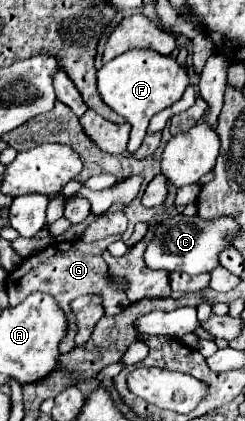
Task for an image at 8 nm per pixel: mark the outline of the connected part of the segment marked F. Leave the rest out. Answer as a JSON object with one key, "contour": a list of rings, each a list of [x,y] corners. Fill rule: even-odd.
{"contour":[[[128,50],[120,54],[118,58],[106,62],[98,72],[98,92],[100,98],[120,116],[124,116],[132,130],[130,130],[130,142],[128,152],[136,152],[146,136],[148,122],[154,114],[160,110],[172,106],[176,100],[182,98],[186,86],[188,86],[188,72],[186,68],[178,66],[172,56],[154,54],[150,50]]]}

